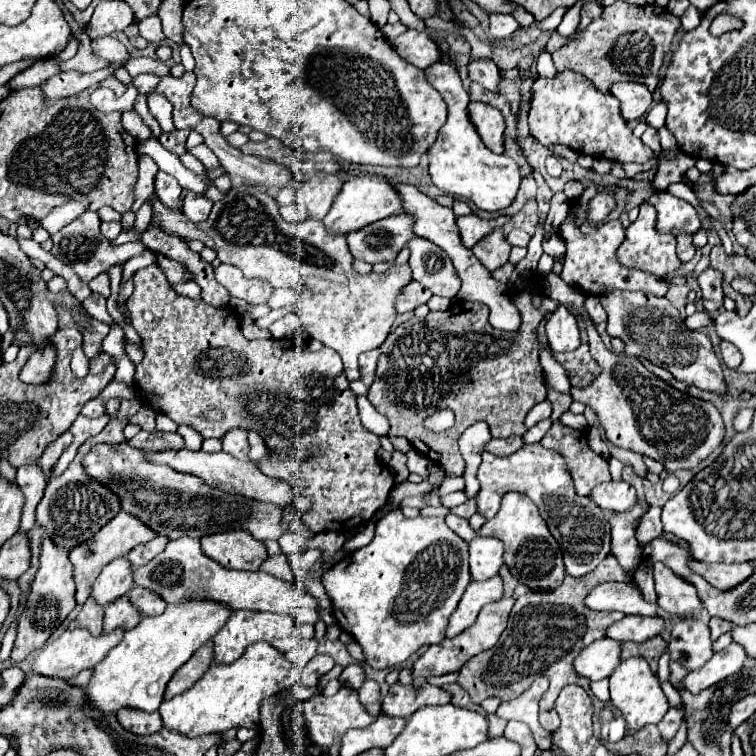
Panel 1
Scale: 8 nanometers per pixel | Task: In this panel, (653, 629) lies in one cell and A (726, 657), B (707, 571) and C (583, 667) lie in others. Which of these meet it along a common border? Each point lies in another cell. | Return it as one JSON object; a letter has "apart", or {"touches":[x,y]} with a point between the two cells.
{"A":"apart","B":"apart","C":{"touches":[613,639]}}

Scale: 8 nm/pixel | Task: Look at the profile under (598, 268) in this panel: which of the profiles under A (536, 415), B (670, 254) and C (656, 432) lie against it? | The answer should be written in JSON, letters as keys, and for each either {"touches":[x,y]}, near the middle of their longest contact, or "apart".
{"A":"apart","B":{"touches":[635,268]},"C":{"touches":[572,285]}}

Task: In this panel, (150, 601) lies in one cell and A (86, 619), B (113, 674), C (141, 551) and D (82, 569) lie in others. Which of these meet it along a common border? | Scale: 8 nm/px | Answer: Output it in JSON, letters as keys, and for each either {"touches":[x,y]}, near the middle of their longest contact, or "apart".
{"A":"apart","B":{"touches":[157,614]},"C":"apart","D":"apart"}

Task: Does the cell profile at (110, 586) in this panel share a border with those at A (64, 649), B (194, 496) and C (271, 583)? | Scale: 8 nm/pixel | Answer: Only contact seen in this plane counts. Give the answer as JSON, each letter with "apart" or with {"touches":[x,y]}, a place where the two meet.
{"A":"apart","B":"apart","C":{"touches":[132,577]}}

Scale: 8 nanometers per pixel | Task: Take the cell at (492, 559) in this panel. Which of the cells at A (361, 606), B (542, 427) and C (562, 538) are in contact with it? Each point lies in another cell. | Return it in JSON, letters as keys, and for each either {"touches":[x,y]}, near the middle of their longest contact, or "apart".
{"A":{"touches":[468,563]},"B":"apart","C":"apart"}

